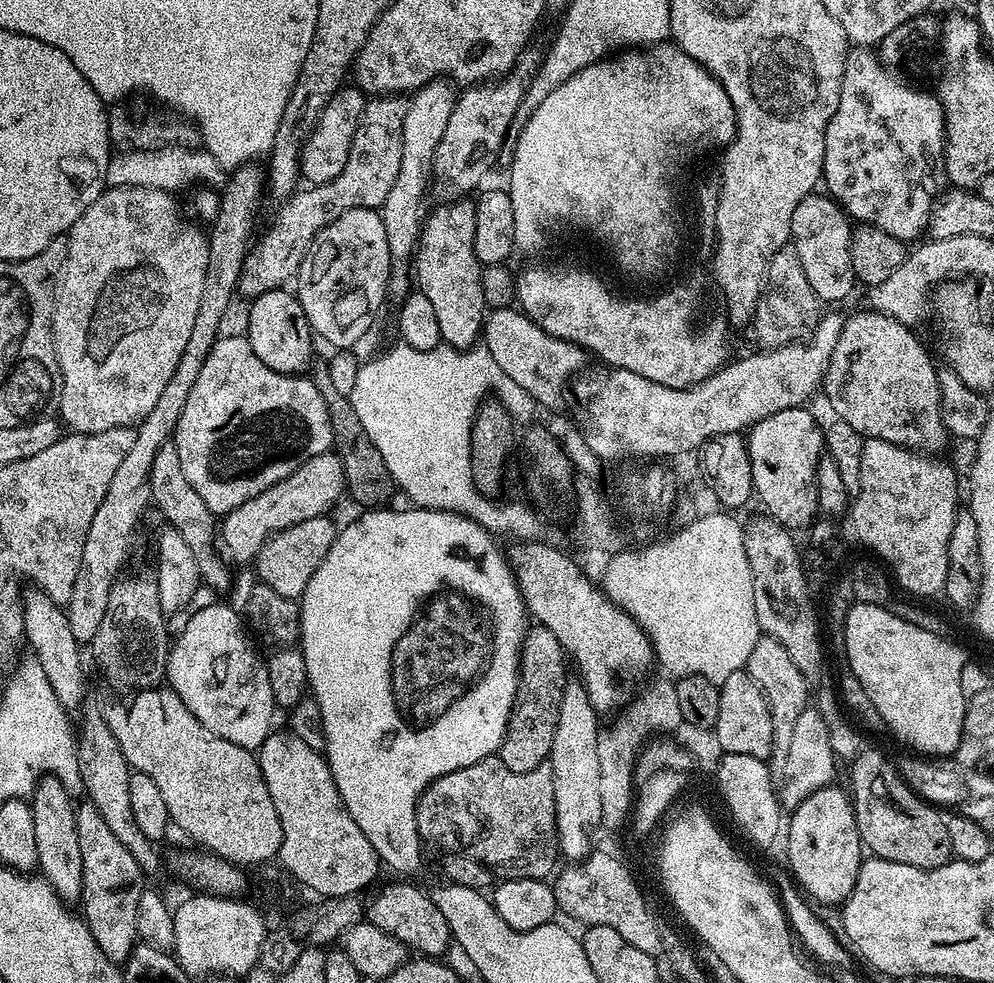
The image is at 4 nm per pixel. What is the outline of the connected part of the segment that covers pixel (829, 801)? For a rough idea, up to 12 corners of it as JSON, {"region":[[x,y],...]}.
{"region":[[849,793],[791,809],[788,864],[812,900],[840,906],[862,845]]}

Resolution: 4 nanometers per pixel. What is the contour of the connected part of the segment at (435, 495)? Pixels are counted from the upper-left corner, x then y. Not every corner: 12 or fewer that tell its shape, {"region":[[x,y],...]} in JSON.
{"region":[[403,342],[350,397],[393,485],[465,516],[496,363]]}

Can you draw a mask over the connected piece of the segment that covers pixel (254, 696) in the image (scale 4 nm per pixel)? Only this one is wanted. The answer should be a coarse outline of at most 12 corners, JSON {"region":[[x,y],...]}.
{"region":[[228,604],[195,609],[167,683],[211,736],[263,746],[265,657]]}

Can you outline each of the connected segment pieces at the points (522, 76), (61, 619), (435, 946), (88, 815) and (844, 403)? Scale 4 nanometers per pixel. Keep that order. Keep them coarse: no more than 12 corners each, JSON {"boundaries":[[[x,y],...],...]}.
{"boundaries":[[[542,56],[455,97],[432,159],[452,194],[491,170]],[[25,591],[24,639],[65,710],[84,700],[82,645],[51,596]],[[388,884],[367,905],[377,924],[424,958],[452,931],[427,891]],[[91,802],[76,808],[82,919],[120,966],[146,877]],[[885,312],[844,320],[822,396],[862,438],[940,454],[937,365]]]}

